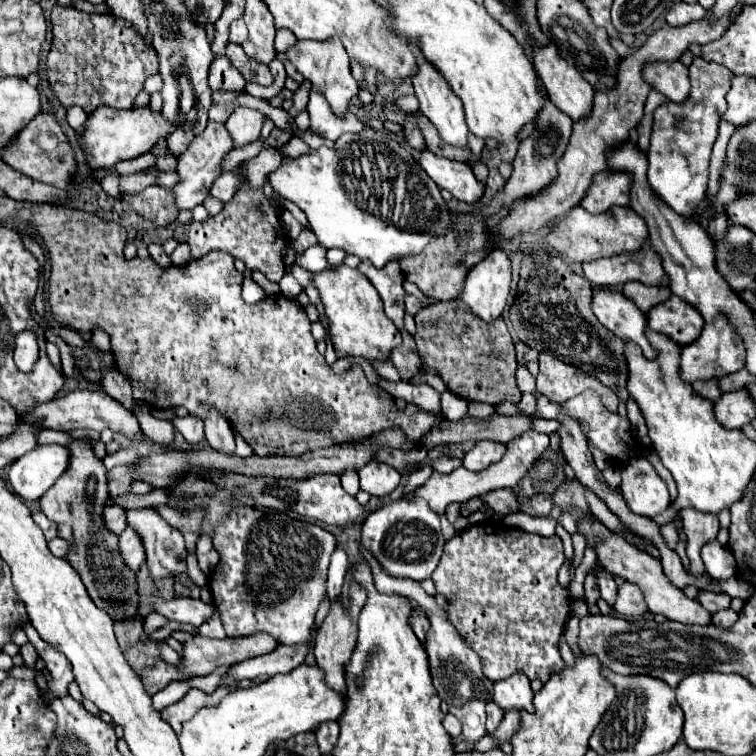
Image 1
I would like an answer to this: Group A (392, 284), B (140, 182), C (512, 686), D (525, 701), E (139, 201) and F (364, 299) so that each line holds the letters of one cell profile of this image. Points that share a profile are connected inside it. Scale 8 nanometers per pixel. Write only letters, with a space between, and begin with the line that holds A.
A
B
C D
E
F

